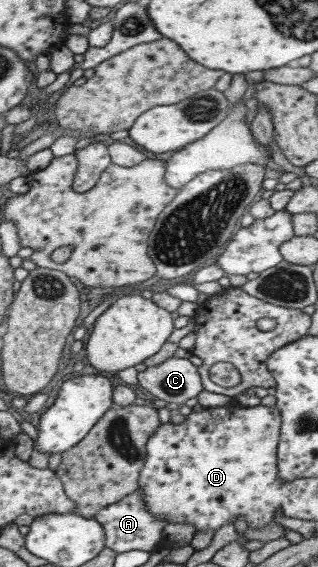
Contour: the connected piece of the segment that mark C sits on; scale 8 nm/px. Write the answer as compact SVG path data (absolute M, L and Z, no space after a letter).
M175 357L137 372L137 382L141 389L166 404L183 405L187 399L195 398L203 388L195 365L188 359Z

